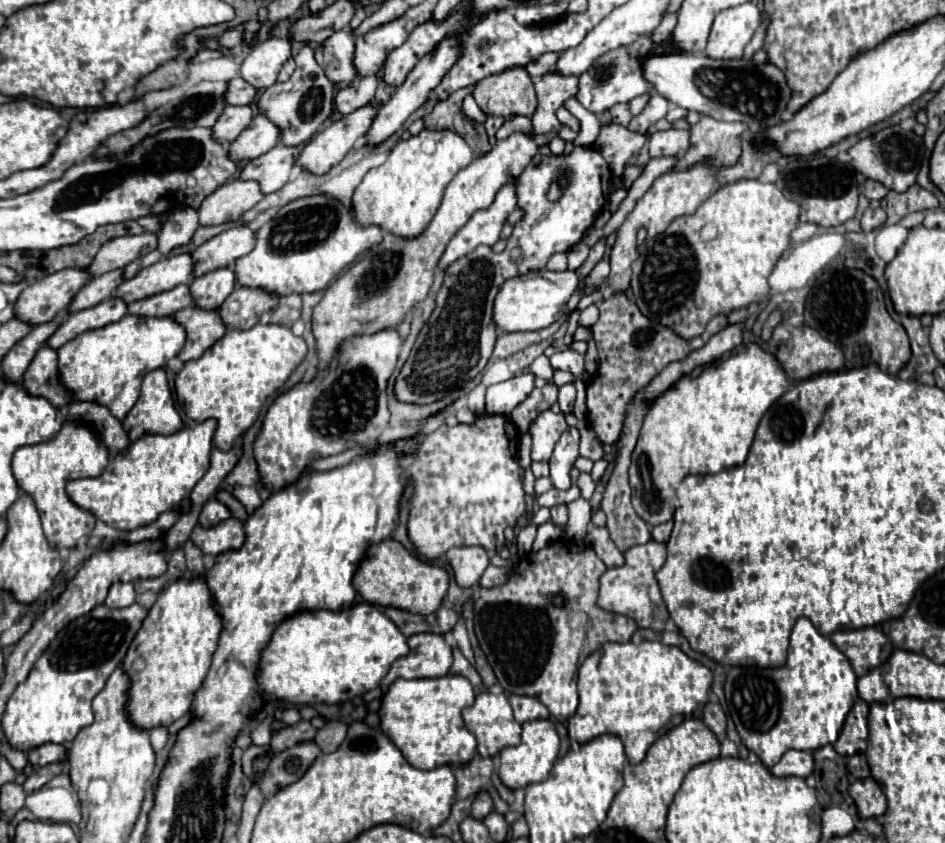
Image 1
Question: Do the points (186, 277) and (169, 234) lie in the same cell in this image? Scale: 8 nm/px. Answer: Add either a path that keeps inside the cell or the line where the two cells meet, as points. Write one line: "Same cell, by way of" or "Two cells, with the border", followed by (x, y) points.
Two cells, with the border (125, 279), (133, 278), (142, 268), (148, 267), (169, 256)

